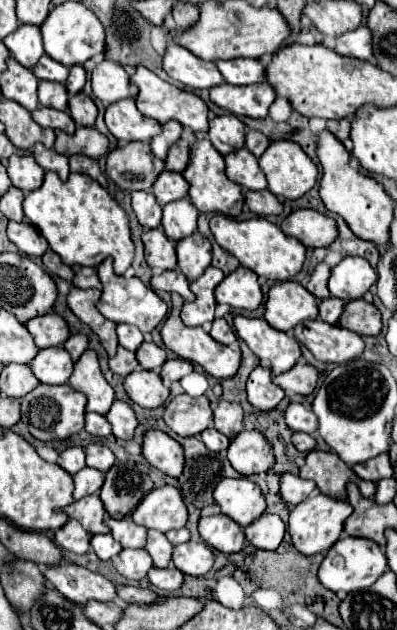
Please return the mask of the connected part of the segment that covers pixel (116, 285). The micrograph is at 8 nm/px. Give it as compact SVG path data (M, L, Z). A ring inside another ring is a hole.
M108 257L103 264L99 264L97 272L99 272L99 280L103 284L103 294L101 294L101 300L99 300L99 312L107 320L113 320L117 324L125 322L125 324L137 326L149 338L151 330L165 318L167 304L149 286L145 286L139 278L135 278L135 276L133 278L117 276L113 272L113 260L111 260L111 257Z

